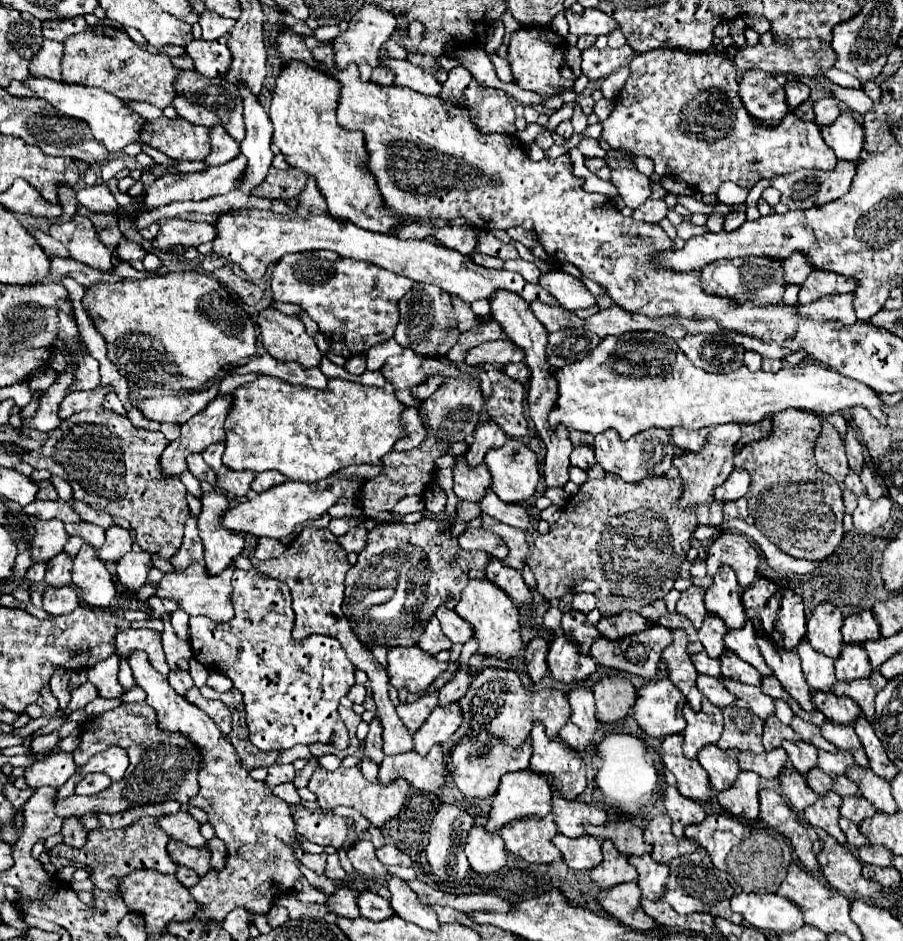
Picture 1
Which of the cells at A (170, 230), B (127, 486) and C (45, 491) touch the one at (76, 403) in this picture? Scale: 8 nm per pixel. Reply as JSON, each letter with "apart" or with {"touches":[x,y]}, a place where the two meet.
{"A":"apart","B":{"touches":[81,411]},"C":"apart"}

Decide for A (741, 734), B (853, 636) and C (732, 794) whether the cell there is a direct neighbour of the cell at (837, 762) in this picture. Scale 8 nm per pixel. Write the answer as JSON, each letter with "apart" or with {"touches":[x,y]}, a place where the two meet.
{"A":"apart","B":"apart","C":"apart"}

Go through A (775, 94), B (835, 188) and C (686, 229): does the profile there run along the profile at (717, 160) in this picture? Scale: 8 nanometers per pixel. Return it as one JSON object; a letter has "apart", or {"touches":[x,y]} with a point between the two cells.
{"A":{"touches":[748,112]},"B":{"touches":[805,168]},"C":"apart"}

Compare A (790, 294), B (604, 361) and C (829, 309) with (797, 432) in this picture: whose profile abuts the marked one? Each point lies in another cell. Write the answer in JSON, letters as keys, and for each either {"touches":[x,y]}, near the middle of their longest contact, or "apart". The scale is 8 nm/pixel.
{"A":"apart","B":{"touches":[798,409]},"C":"apart"}

